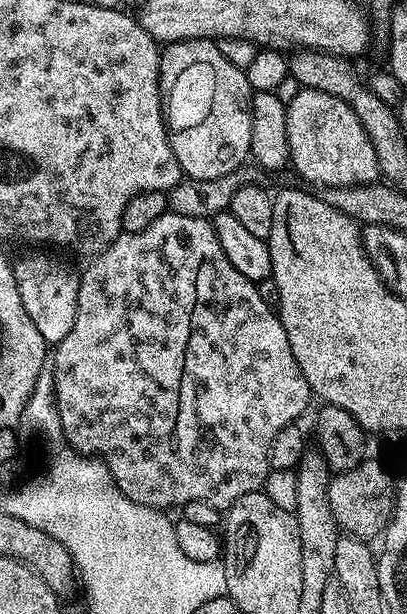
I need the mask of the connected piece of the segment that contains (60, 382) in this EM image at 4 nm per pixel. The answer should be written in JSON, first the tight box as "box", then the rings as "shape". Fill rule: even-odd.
{"box":[52,212,312,512],"shape":[[[168,212],[160,216],[156,224],[148,224],[144,232],[119,234],[118,239],[91,262],[94,263],[80,274],[76,324],[72,324],[72,332],[57,343],[55,350],[58,351],[52,354],[58,422],[60,430],[62,426],[70,441],[67,443],[87,456],[101,458],[128,500],[163,512],[169,511],[169,506],[187,506],[192,500],[204,500],[219,508],[229,508],[233,502],[240,500],[240,496],[262,490],[271,470],[268,448],[272,448],[276,432],[299,421],[298,417],[305,412],[306,405],[312,402],[312,395],[308,380],[304,380],[304,372],[300,372],[300,364],[296,364],[296,356],[292,356],[288,332],[284,332],[284,324],[278,318],[275,307],[260,298],[255,283],[232,268],[228,256],[224,256],[224,248],[220,248],[213,221]]]}

